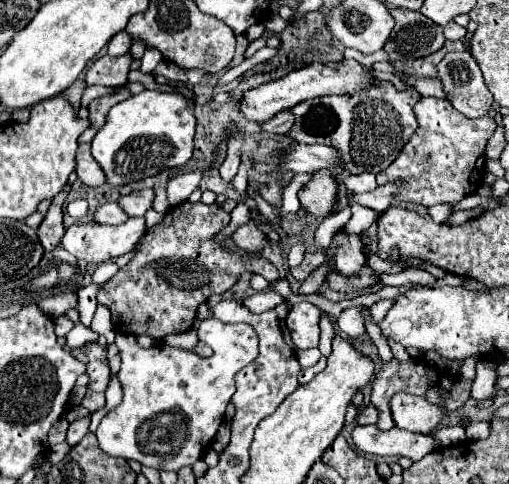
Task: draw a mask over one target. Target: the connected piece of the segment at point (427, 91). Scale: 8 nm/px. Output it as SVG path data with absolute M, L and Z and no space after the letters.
M407 78L407 80L405 80L405 84L409 84L409 86L417 88L417 92L419 92L421 96L437 96L437 98L447 98L447 94L443 92L443 84L441 84L439 80L425 80L425 78L415 80L415 78Z

